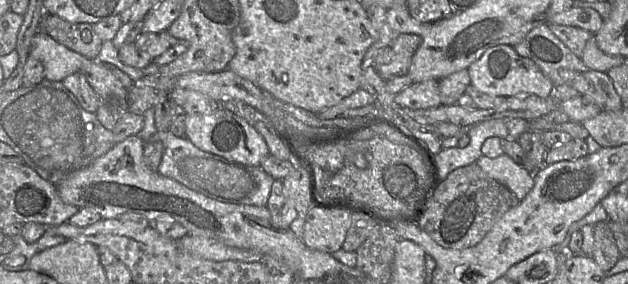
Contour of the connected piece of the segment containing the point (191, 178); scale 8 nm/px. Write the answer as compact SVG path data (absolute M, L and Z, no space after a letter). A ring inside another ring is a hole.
M157 131L153 140L161 141L164 152L158 167L159 174L174 179L187 188L210 199L237 205L267 207L273 177L260 167L244 165L198 149L186 137L167 131Z

